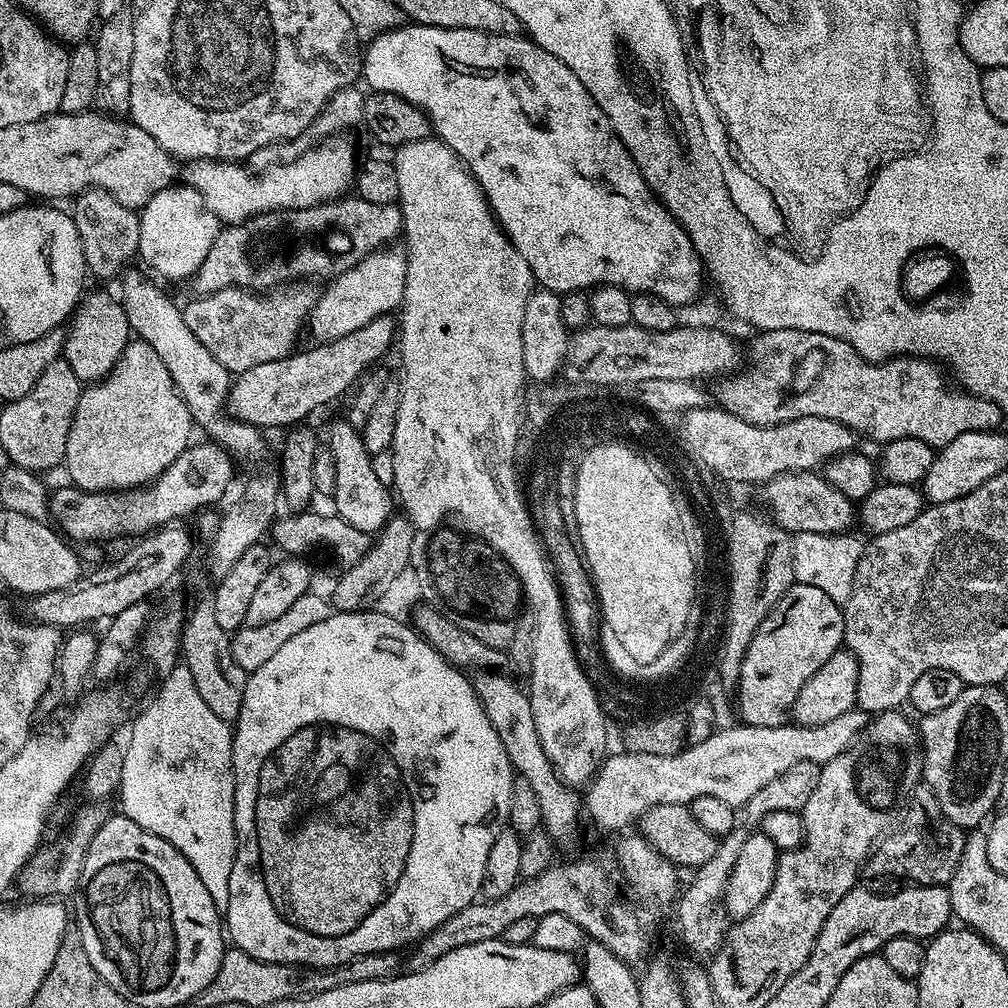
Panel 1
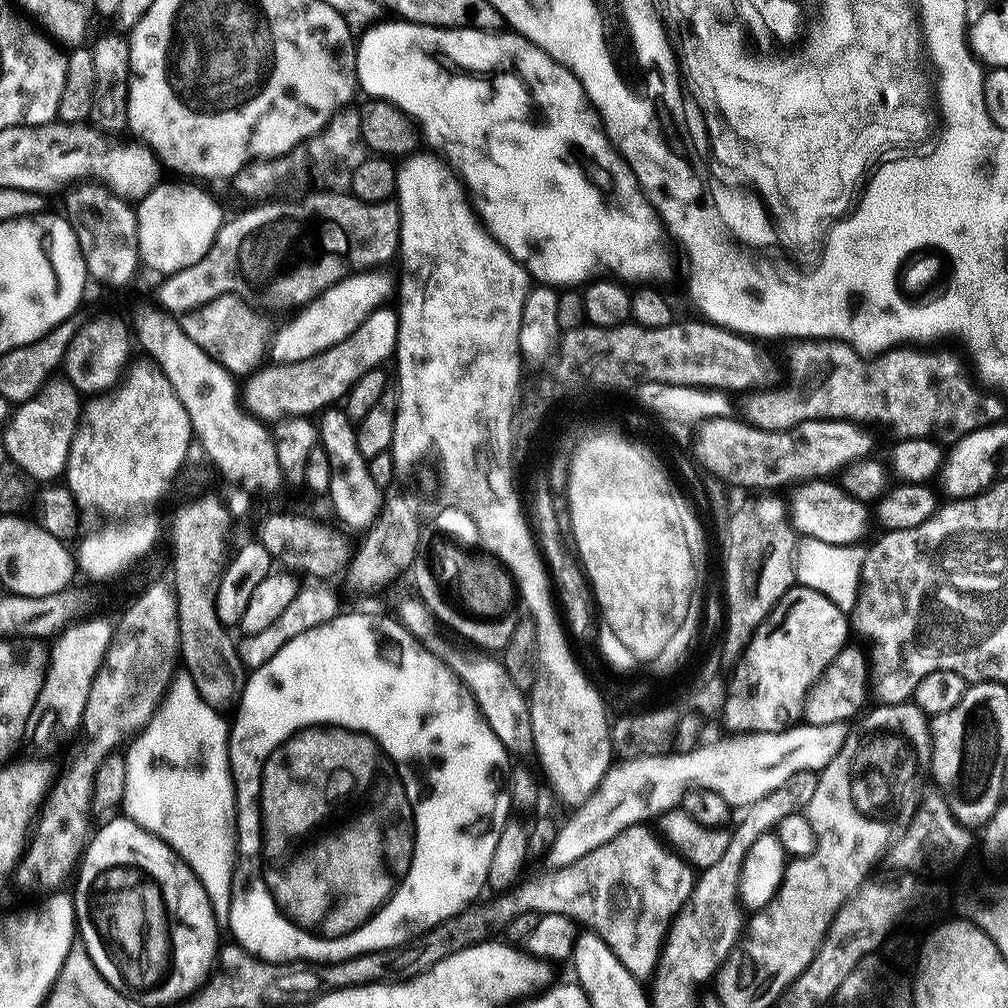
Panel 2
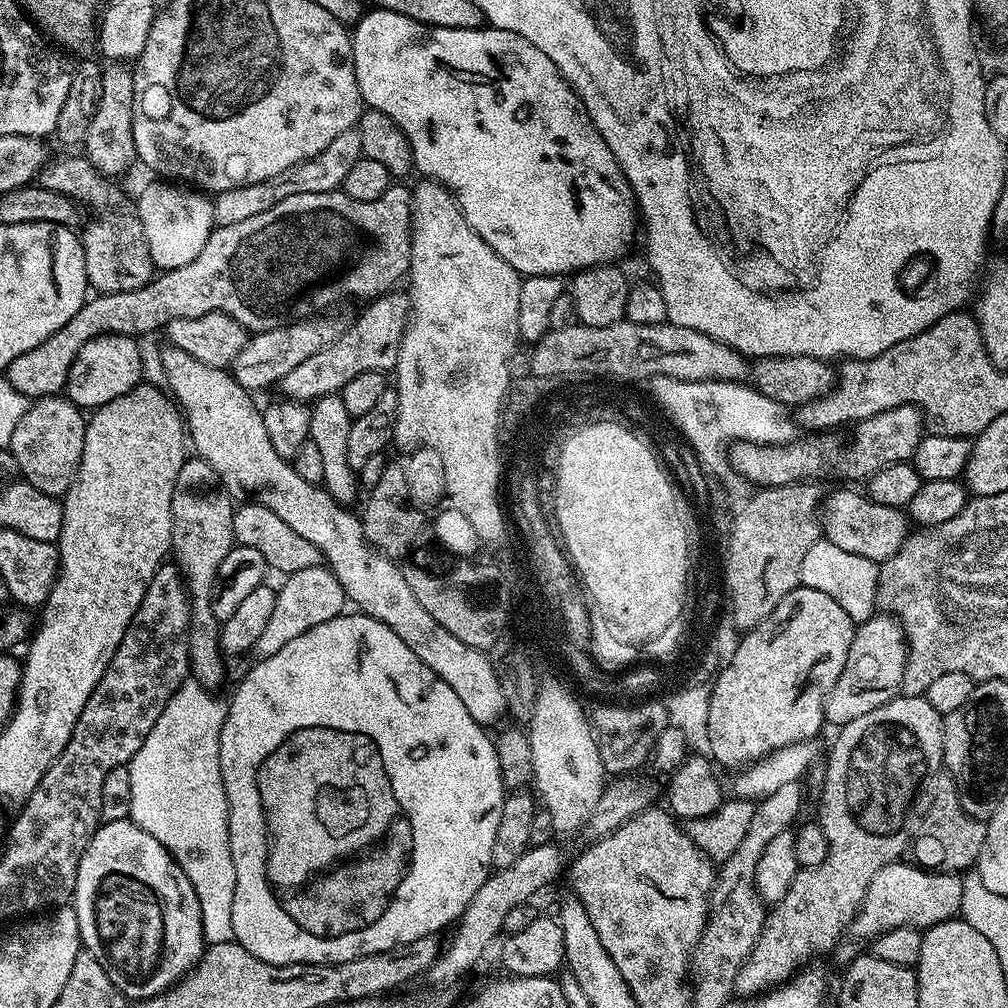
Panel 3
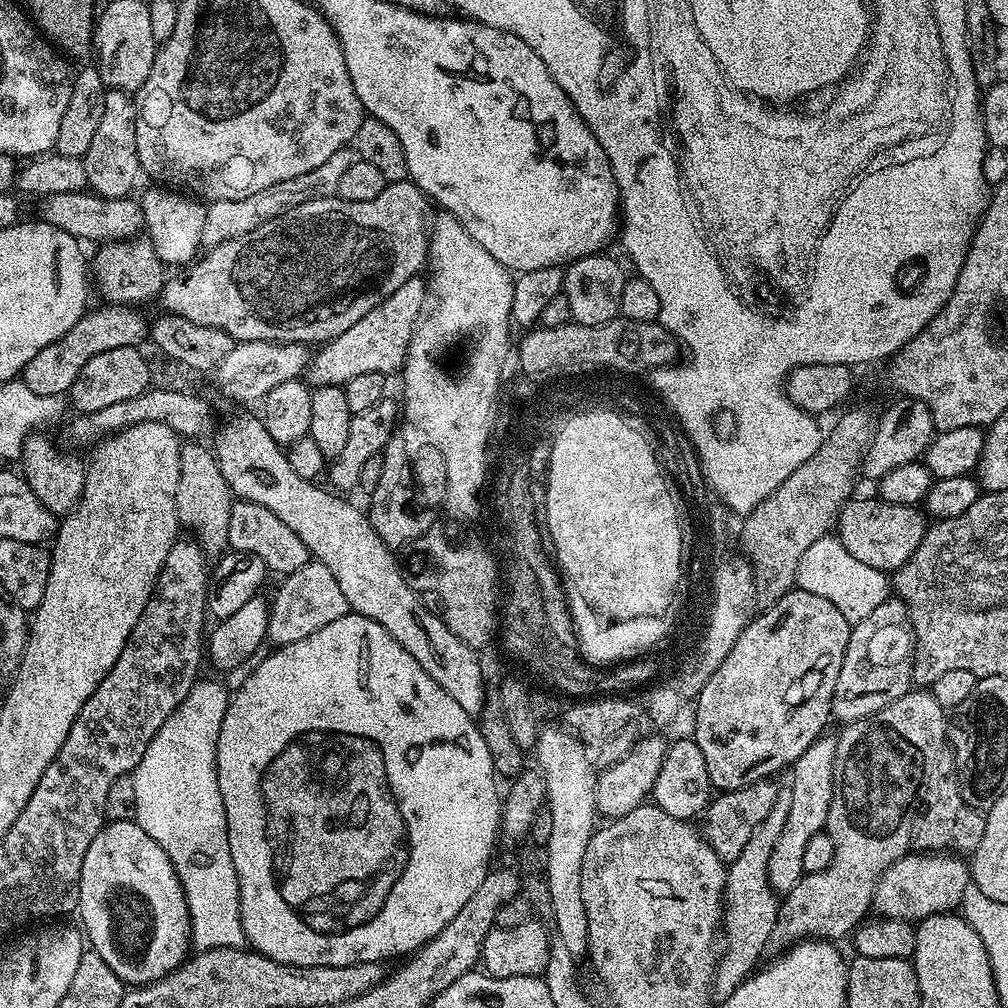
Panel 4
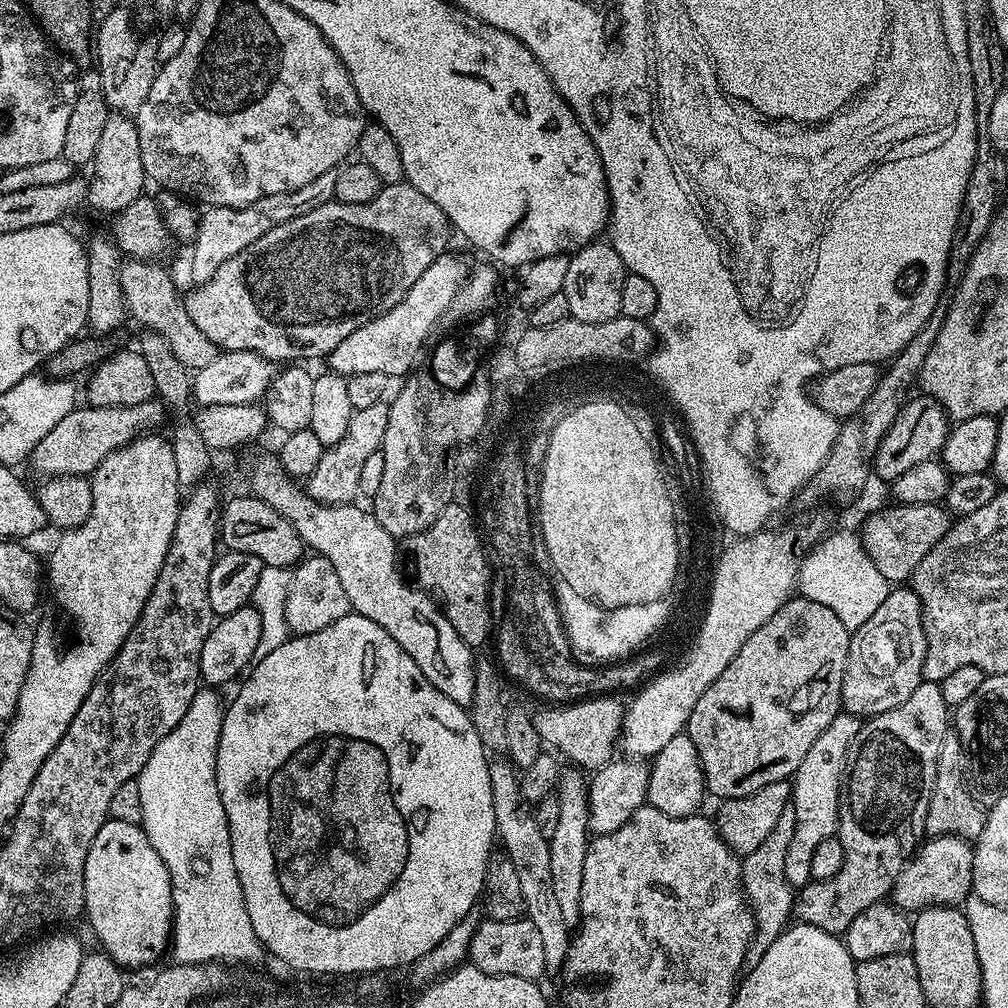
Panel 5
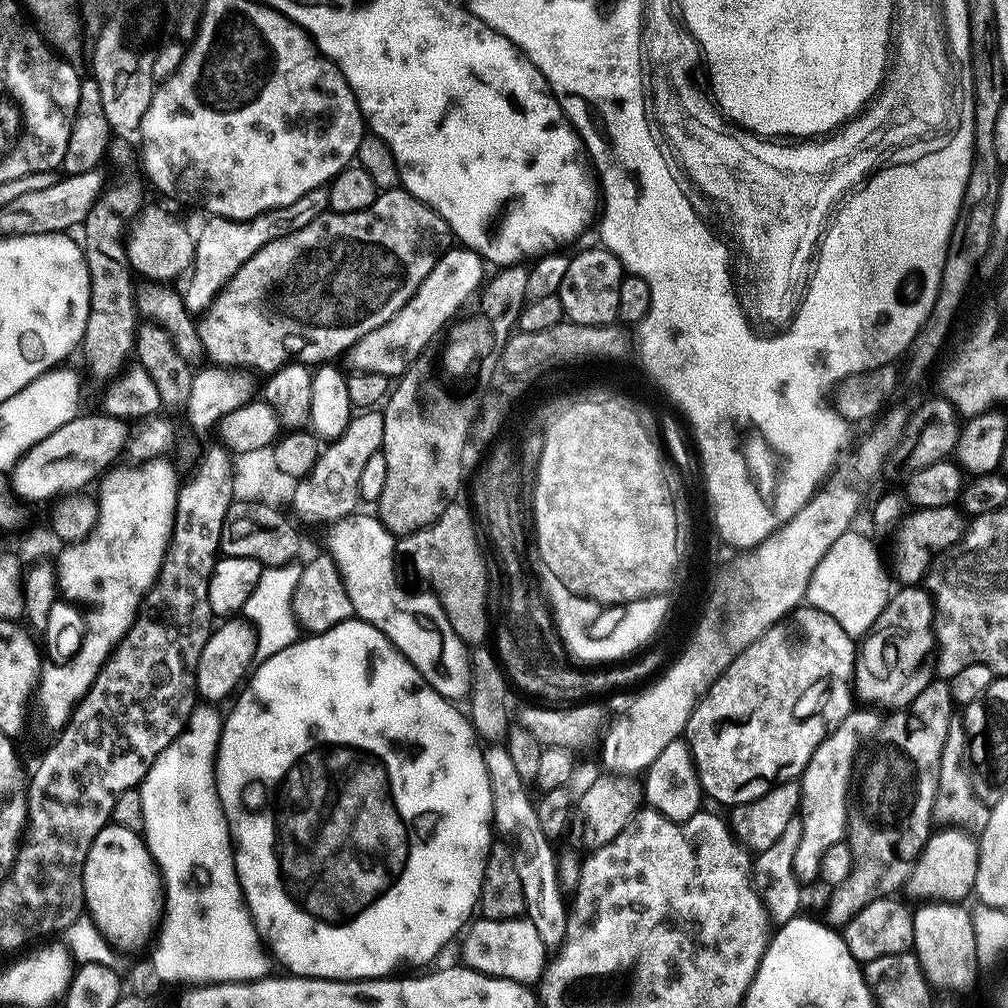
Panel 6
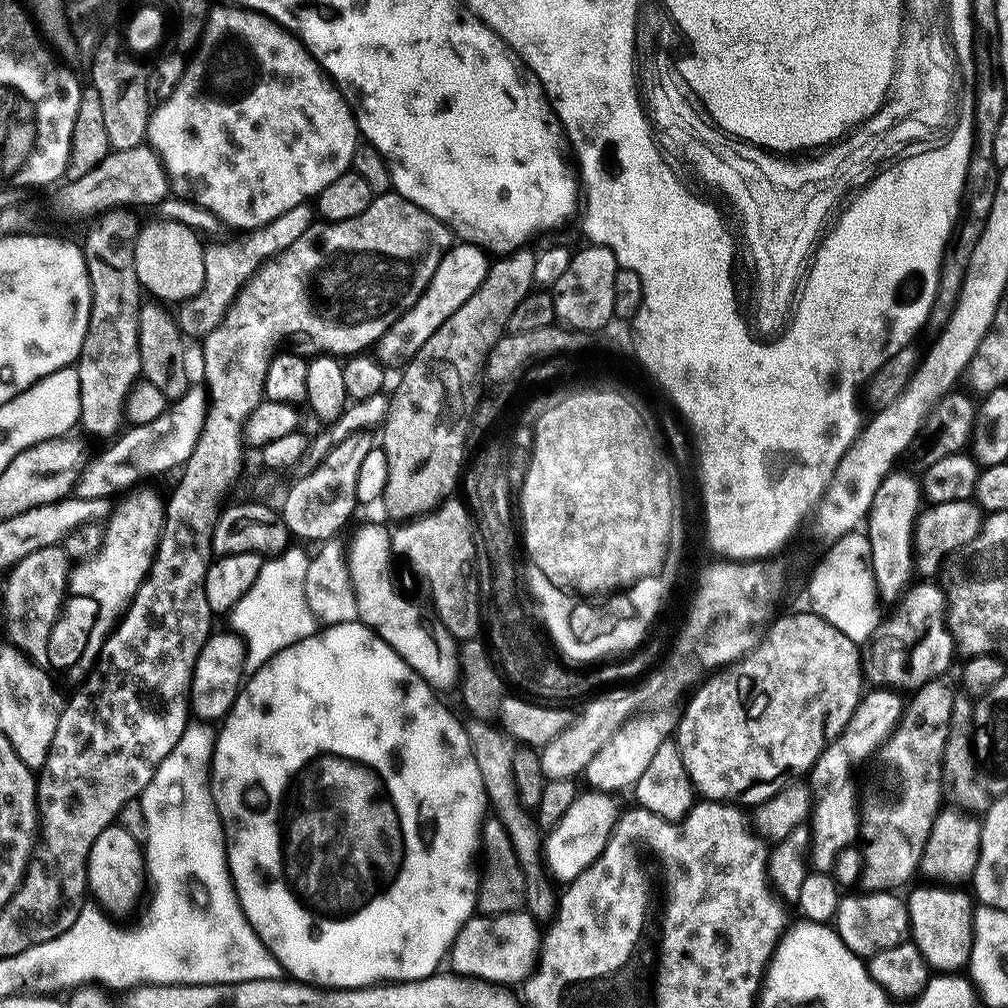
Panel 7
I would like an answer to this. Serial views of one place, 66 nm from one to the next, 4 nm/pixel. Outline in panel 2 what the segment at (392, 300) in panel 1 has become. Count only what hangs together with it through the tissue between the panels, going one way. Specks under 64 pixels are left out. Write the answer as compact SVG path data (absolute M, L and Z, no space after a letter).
M373 270L347 276L337 284L332 284L321 296L316 296L304 305L276 333L271 333L266 352L273 364L302 362L302 358L314 358L322 350L330 350L338 342L350 338L362 322L374 310L385 307L394 296L394 280L387 276L387 271Z

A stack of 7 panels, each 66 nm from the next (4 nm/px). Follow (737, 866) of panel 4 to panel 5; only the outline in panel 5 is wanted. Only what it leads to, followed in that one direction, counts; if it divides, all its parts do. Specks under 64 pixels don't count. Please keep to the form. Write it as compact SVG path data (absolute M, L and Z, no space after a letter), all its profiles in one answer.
M786 814L778 826L770 830L770 838L762 842L749 856L743 857L740 866L740 882L744 886L744 895L756 918L754 944L757 949L769 948L781 932L789 927L794 916L794 890L786 882L786 850L790 850L790 838L794 834L794 819Z

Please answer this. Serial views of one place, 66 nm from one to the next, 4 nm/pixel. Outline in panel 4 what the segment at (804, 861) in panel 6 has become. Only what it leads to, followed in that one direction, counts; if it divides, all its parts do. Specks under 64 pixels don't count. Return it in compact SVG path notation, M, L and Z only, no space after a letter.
M821 735L790 766L792 785L790 785L790 814L786 814L786 826L782 826L782 835L774 846L774 854L770 854L768 877L770 886L777 894L787 894L798 886L805 876L802 866L802 854L806 854L806 845L814 834L825 831L830 810L830 798L834 794L834 766L836 765L835 735Z

